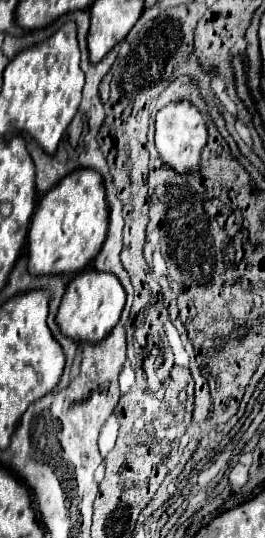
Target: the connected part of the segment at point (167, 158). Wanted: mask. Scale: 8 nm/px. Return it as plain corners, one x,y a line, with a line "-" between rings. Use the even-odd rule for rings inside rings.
178,100
170,102
164,108
158,110
156,114
156,148
162,156
162,160
174,168
176,172
186,172
192,170
192,156
200,156
202,148
208,142
208,132
206,132
206,120
198,112
198,108
188,102
188,100

